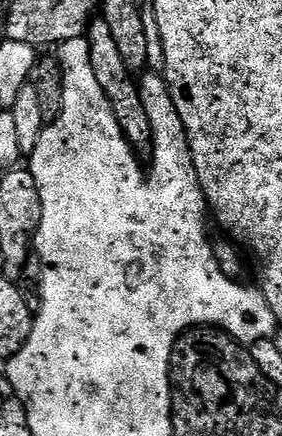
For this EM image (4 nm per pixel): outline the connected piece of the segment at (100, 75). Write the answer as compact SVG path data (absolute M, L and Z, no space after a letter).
M97 16L89 23L87 31L89 51L91 52L91 69L95 71L95 80L99 80L99 88L103 88L103 96L107 96L107 104L111 104L111 112L134 151L141 156L153 153L153 129L151 116L147 116L147 108L143 108L141 87L134 71L127 68L119 47L115 44L111 28L107 28L104 18Z

